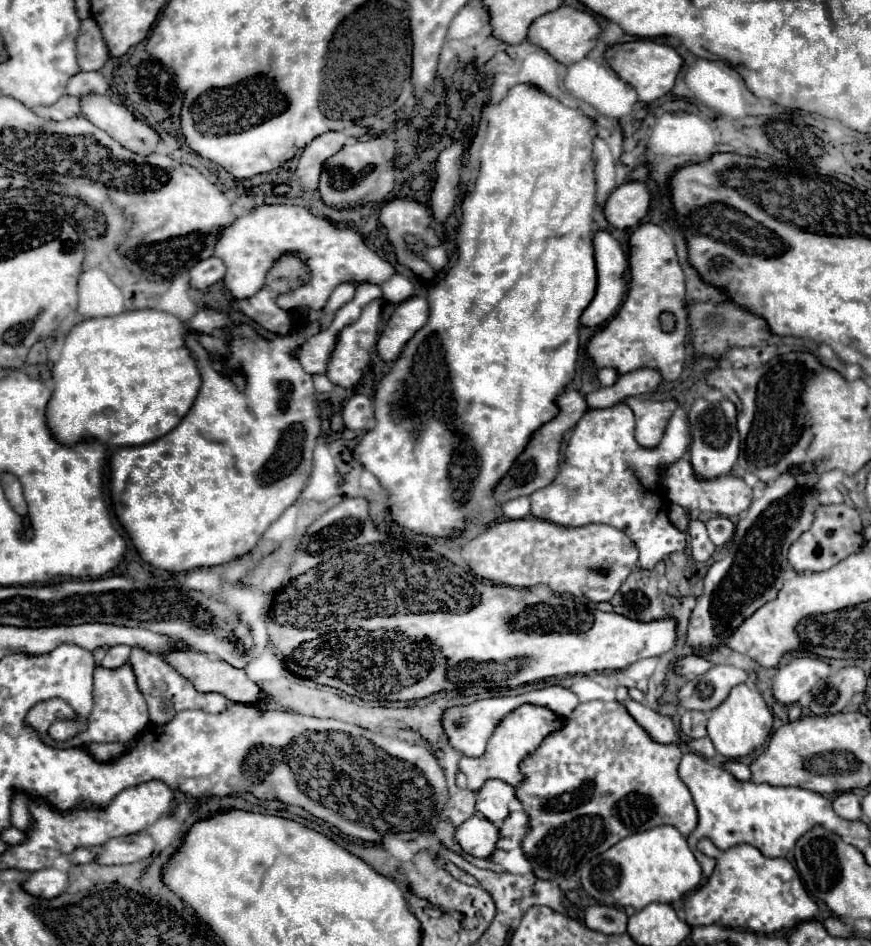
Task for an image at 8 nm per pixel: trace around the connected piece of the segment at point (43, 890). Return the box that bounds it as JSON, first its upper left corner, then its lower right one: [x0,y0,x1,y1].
[23,868,69,898]

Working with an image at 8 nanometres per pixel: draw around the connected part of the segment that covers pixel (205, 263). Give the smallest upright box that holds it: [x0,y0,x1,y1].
[189,258,223,290]

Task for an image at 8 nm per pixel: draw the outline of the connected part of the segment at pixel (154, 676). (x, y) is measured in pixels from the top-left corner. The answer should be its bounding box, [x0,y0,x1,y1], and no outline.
[129,648,229,724]

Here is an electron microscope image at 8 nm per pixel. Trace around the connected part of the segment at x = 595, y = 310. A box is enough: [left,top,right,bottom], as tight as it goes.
[581,232,627,326]

